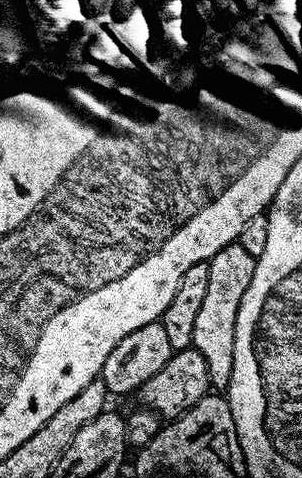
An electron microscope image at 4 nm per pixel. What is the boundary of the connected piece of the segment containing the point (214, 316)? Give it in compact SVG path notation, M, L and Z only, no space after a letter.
M235 241L229 243L227 247L222 247L220 253L213 255L208 262L210 264L208 290L204 302L200 305L200 314L196 316L192 346L200 352L208 365L211 388L226 389L230 386L230 374L232 373L236 313L240 309L240 301L252 281L256 256L248 253L248 249L244 249L244 245Z

